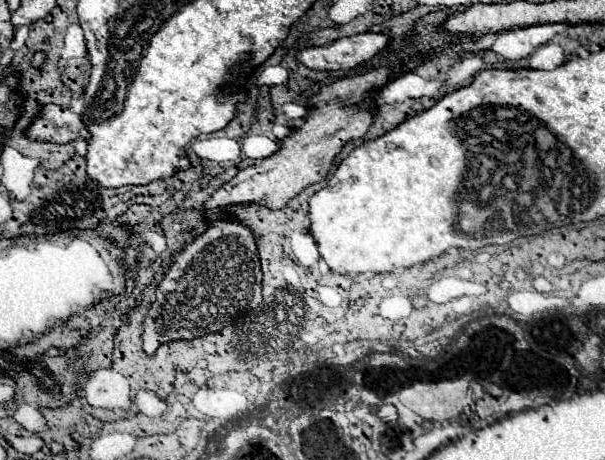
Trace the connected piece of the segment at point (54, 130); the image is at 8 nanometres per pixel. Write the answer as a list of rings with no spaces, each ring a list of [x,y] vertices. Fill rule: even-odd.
[[[41,105],[39,113],[33,117],[29,127],[23,131],[31,141],[77,141],[91,137],[87,133],[87,127],[83,125],[83,119],[73,113],[71,109],[59,107],[59,105]]]

